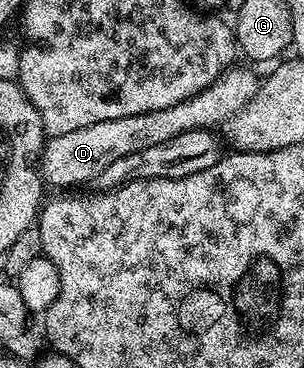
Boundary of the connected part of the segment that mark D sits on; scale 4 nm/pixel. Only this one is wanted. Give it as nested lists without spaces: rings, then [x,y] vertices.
[[[238,68],[226,69],[204,91],[193,93],[188,99],[172,107],[164,107],[164,111],[148,111],[121,119],[104,120],[102,123],[94,123],[90,127],[70,131],[65,135],[50,137],[43,144],[40,154],[40,172],[43,180],[54,187],[82,187],[85,186],[82,185],[84,183],[93,182],[100,171],[104,171],[105,167],[121,156],[144,151],[156,143],[164,143],[176,135],[184,135],[184,131],[214,131],[225,126],[227,121],[232,120],[254,98],[260,84],[260,77],[252,70]]]

